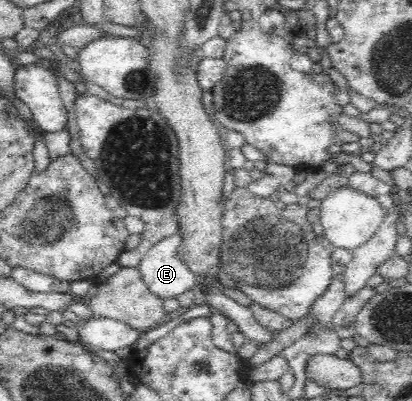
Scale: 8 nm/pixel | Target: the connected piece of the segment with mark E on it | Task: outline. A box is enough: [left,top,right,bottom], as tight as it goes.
[137,232,197,299]

